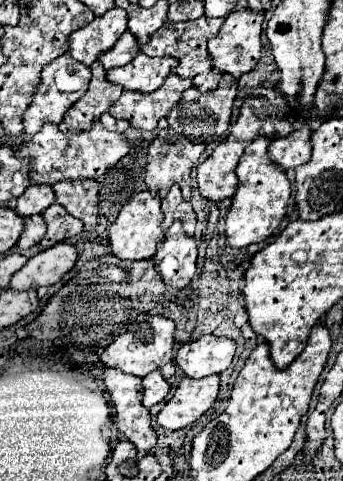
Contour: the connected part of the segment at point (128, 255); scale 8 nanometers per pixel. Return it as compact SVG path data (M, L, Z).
M149 190L137 192L117 214L115 222L109 228L109 244L113 248L113 254L121 260L147 260L155 256L159 240L163 240L165 232L161 230L161 198L151 194Z

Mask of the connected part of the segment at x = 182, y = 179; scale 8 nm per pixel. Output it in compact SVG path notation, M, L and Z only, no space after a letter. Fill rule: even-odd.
M171 128L161 130L157 134L157 138L149 144L147 172L145 172L147 188L163 198L163 196L167 196L167 192L169 192L169 188L173 184L179 184L179 188L183 190L183 198L191 200L191 180L189 180L189 174L191 174L193 168L199 165L199 156L203 154L203 150L205 150L205 146L201 146L199 142L189 142L187 138L175 136L171 132Z

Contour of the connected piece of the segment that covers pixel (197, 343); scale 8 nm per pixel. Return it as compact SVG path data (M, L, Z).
M203 336L187 342L177 350L175 362L189 378L205 378L209 374L221 374L229 368L235 354L235 342L231 338Z

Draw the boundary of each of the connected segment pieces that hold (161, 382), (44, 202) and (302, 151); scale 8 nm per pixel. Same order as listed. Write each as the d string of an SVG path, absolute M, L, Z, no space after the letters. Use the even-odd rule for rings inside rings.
M153 370L143 378L143 406L151 408L159 402L165 400L169 392L169 384L165 382L165 378L161 376L161 370Z
M31 184L19 198L17 198L17 206L15 212L19 216L31 216L31 214L41 214L43 210L47 210L51 204L55 202L55 194L51 190L51 186L47 184Z
M299 128L299 130L293 130L289 136L285 138L277 138L269 144L267 148L267 154L269 154L269 160L283 168L283 170L289 170L289 168L297 168L301 164L305 164L311 156L311 144L309 144L309 136L311 136L311 130L309 128Z

